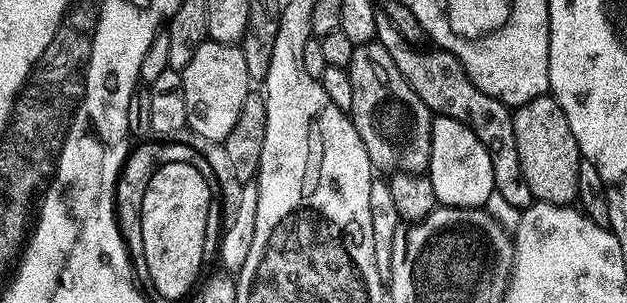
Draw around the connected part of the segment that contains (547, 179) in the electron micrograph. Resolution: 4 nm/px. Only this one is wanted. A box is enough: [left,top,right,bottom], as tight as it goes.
[513,95,579,205]

